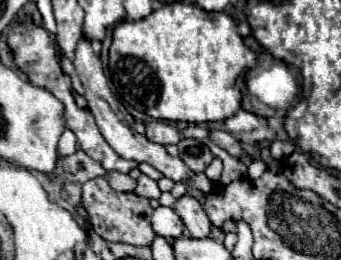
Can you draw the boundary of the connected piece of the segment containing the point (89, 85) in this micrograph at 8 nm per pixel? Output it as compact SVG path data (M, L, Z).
M83 37L83 39L79 41L79 45L77 45L73 65L75 65L75 69L77 69L77 75L79 75L81 83L83 83L83 87L85 87L87 107L89 107L89 111L93 113L93 117L95 117L95 121L97 121L97 125L99 125L101 135L107 139L107 143L109 143L121 157L133 159L133 161L137 161L137 163L143 163L143 161L145 161L145 163L153 165L157 171L161 171L165 177L169 177L169 179L173 179L173 181L189 183L189 181L195 177L195 173L193 173L179 157L171 157L171 155L165 151L163 145L151 143L145 135L139 135L139 133L131 127L131 123L121 115L121 111L117 109L117 99L115 99L115 95L111 93L111 89L109 89L109 85L107 85L107 77L105 77L105 73L103 73L101 59L93 53L91 43L89 43L85 37Z

